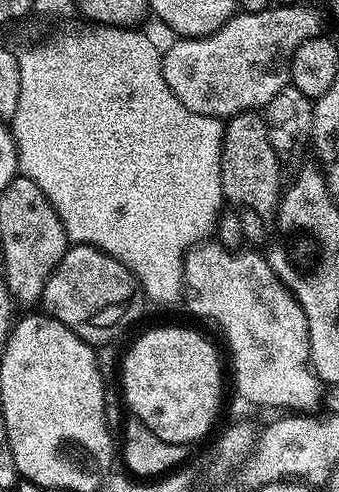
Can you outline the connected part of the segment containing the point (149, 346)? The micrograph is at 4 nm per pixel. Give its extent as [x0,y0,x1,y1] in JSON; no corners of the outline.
[121,328,221,445]

